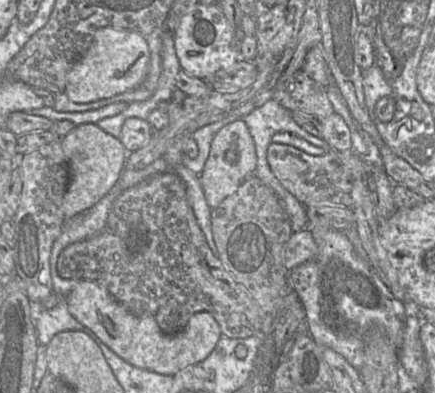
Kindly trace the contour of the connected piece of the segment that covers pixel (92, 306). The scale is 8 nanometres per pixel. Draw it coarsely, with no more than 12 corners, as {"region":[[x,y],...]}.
{"region":[[83,280],[70,314],[120,358],[160,374],[206,359],[210,313],[174,334]]}

